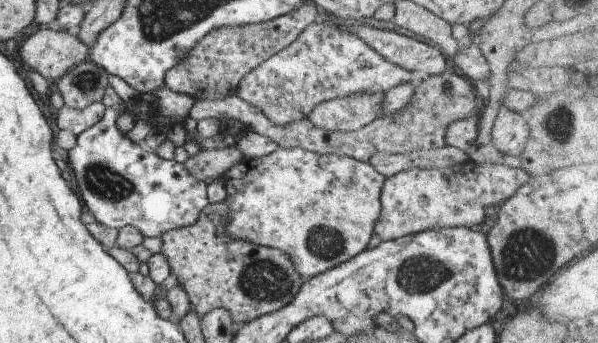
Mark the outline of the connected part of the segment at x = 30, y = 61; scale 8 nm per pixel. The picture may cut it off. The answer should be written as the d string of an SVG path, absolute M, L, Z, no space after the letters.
M42 29L19 40L20 60L53 84L70 67L88 60L89 50L76 37L56 29Z

